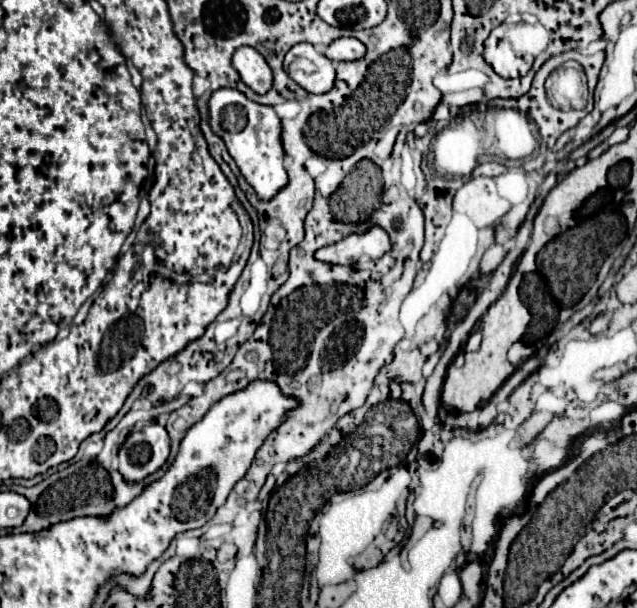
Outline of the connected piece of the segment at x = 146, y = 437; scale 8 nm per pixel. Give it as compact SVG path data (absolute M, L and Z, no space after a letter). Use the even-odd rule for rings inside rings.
M151 422L127 436L119 448L119 472L129 482L141 482L157 472L169 458L171 440L163 426Z

